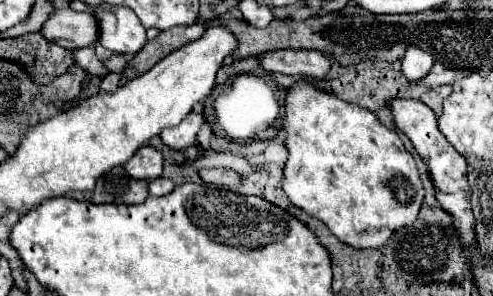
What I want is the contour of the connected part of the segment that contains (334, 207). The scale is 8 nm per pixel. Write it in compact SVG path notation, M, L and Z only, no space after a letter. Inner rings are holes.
M298 80L286 92L286 114L280 122L280 130L286 132L288 148L282 178L286 196L306 214L322 220L340 242L354 248L378 248L390 240L394 230L408 226L414 218L418 218L424 188L418 178L416 162L404 148L400 136L380 124L374 112L344 102L308 80Z

